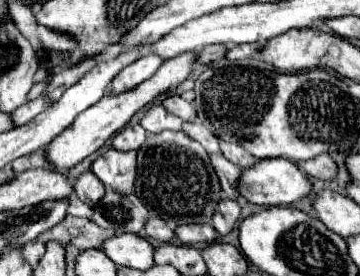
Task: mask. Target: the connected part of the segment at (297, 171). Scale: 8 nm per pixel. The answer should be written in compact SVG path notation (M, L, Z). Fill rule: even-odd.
M271 158L261 160L257 166L247 168L239 180L239 192L247 202L261 204L261 206L289 206L303 198L307 198L313 190L313 184L301 168L297 168L295 162L285 158Z

